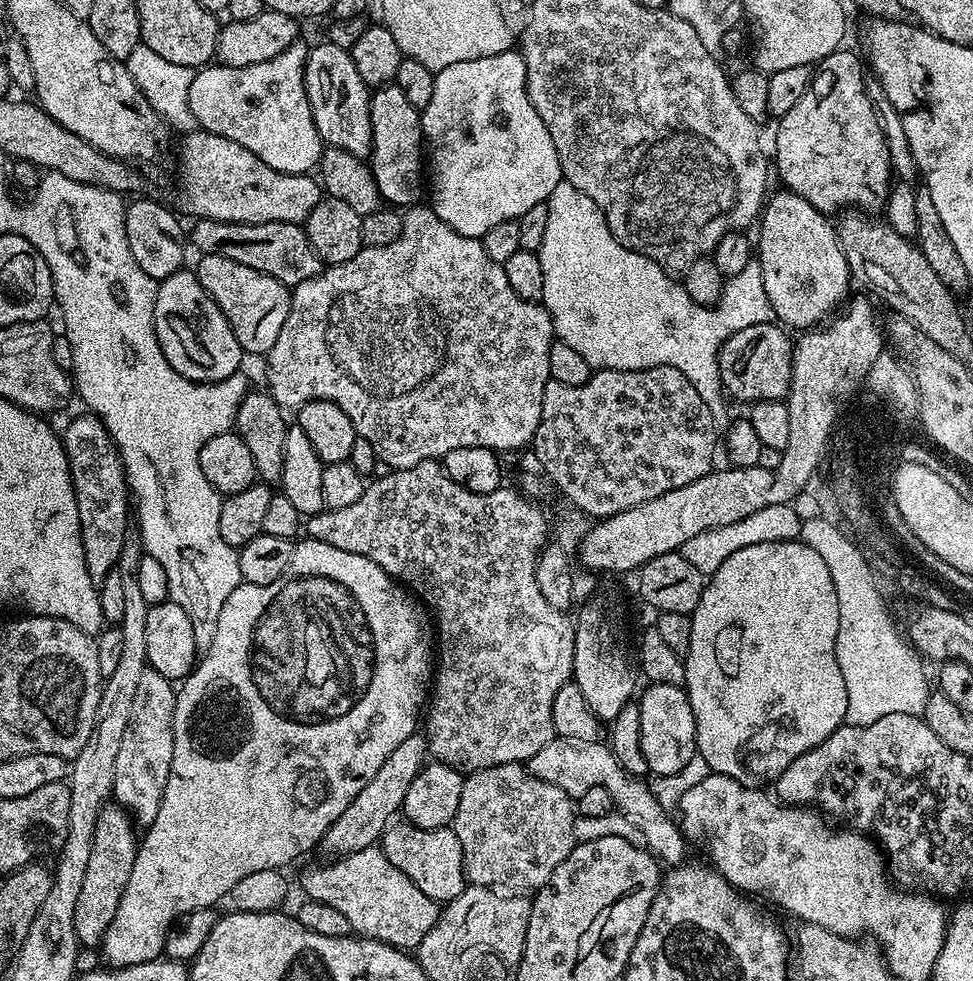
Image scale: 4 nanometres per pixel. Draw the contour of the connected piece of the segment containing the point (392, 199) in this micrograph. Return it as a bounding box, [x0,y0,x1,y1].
[370,82,426,210]

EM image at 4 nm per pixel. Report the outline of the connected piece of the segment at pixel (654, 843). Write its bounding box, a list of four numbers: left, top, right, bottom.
[526,738,686,866]

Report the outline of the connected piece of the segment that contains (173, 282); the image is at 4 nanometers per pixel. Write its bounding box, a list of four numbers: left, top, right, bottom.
[154,270,246,384]

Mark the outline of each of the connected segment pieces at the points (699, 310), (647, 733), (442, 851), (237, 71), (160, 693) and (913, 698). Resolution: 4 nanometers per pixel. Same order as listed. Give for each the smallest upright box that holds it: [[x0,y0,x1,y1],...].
[[538,182,773,382],[638,683,698,778],[382,822,465,902],[190,44,325,174],[112,667,177,830],[799,514,930,726]]

